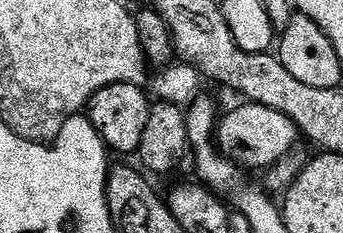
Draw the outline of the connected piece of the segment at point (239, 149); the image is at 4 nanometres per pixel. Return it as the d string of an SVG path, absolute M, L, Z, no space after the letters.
M247 102L242 104L236 110L231 110L227 115L220 117L217 122L217 146L224 158L230 158L236 166L246 168L252 166L260 172L266 171L268 168L276 166L282 158L288 157L292 153L291 150L295 146L295 141L300 141L301 135L295 126L295 121L289 116L285 116L281 112L277 112L273 108L265 108L259 106L255 102Z

